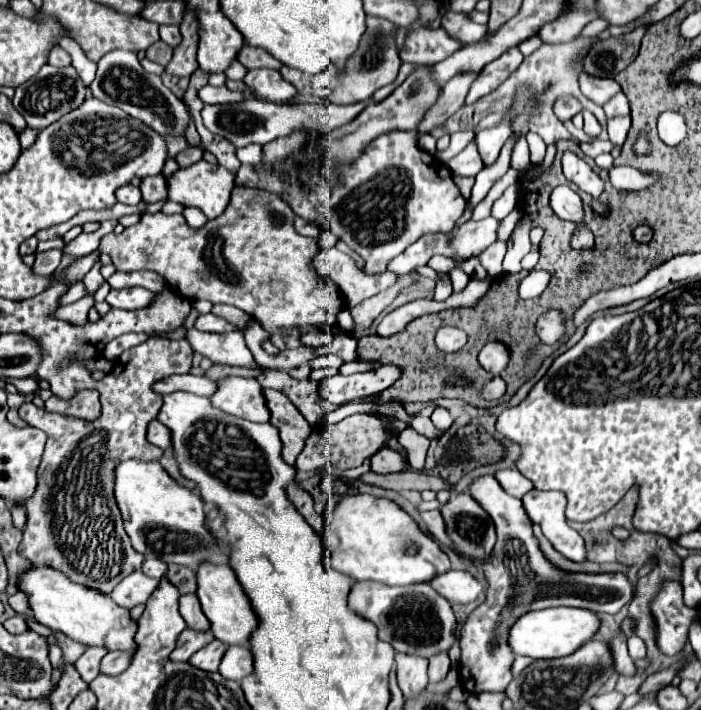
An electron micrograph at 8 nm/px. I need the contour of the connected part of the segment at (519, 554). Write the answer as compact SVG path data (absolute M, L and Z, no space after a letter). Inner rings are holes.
M492 476L478 478L472 484L470 494L482 504L482 508L494 520L498 542L492 554L484 562L474 564L478 570L484 572L488 590L486 590L486 600L468 614L460 632L462 636L460 684L470 694L504 692L512 680L512 660L514 660L514 652L512 648L508 648L508 632L522 614L526 614L532 608L538 608L538 604L534 604L534 600L538 600L538 588L542 596L540 608L546 608L550 604L576 606L576 608L588 608L592 612L610 612L610 614L616 614L620 612L622 606L630 604L630 600L634 600L636 588L622 572L586 574L586 572L564 572L556 568L540 550L538 540L532 534L532 520L524 512L522 502L510 496L508 492L504 492L504 488L496 482L496 478ZM528 592L534 594L530 596Z

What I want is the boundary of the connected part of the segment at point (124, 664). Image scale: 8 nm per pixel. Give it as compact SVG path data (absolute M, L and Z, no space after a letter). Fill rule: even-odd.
M108 652L100 662L100 672L116 676L116 674L124 672L128 668L128 664L132 664L132 656L134 656L134 652Z

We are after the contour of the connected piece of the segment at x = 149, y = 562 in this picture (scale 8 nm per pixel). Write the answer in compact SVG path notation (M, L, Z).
M146 558L142 564L142 572L150 578L162 578L166 574L166 564L156 558Z

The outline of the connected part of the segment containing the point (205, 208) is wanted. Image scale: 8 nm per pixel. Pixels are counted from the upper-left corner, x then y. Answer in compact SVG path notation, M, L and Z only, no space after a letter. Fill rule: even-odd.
M200 160L188 168L176 170L176 174L170 174L166 178L168 186L168 200L178 202L182 206L196 206L200 208L206 218L216 218L220 216L230 200L230 192L234 188L234 174L222 168L220 164L208 164L206 160Z

